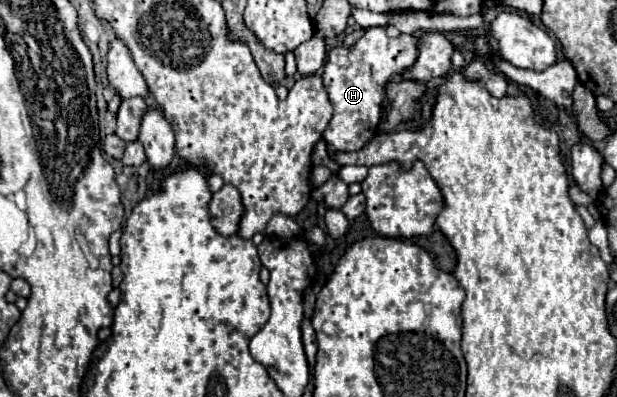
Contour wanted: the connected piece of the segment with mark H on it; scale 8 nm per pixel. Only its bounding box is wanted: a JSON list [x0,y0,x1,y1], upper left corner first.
[322,27,416,153]

